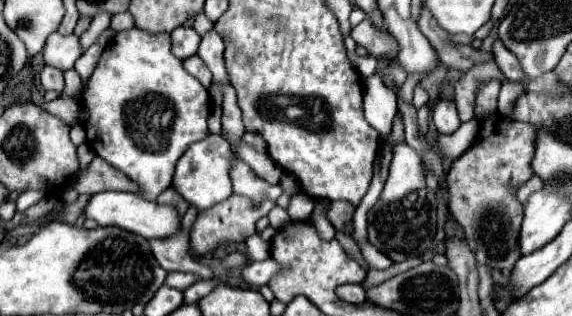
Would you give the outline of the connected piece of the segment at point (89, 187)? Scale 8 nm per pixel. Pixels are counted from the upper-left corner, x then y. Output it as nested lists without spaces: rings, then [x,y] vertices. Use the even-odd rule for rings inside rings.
[[[94,157],[86,169],[80,169],[72,181],[72,187],[78,193],[100,193],[100,191],[138,191],[136,183],[132,183],[124,173],[110,167],[104,159]]]

